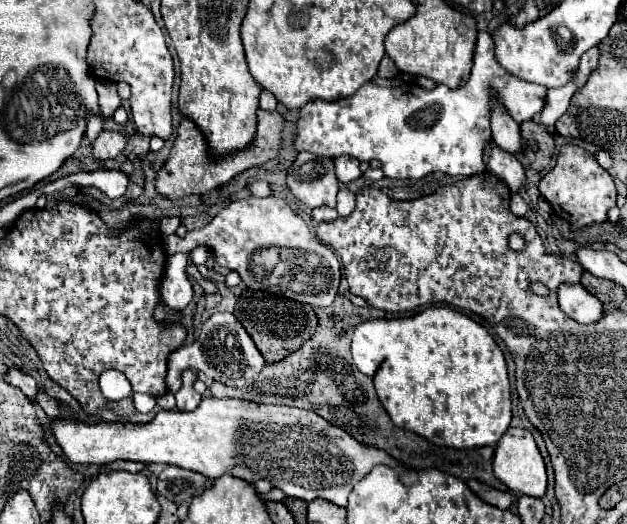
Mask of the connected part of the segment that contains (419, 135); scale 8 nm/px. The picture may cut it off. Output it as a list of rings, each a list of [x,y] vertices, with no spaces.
[[[488,32],[478,34],[478,44],[474,50],[474,64],[470,78],[464,86],[452,90],[448,86],[438,84],[432,90],[426,90],[422,86],[412,86],[410,92],[402,88],[380,88],[372,82],[366,82],[356,94],[326,102],[326,100],[312,100],[306,106],[300,108],[298,118],[298,138],[296,148],[316,154],[316,156],[352,156],[360,162],[380,160],[384,176],[398,178],[398,180],[420,180],[432,172],[442,172],[450,176],[474,176],[478,172],[484,172],[482,154],[484,148],[492,142],[492,130],[490,130],[490,116],[494,108],[494,100],[502,104],[508,116],[512,116],[516,122],[532,120],[544,106],[546,98],[546,86],[530,84],[526,80],[514,78],[508,70],[502,70],[500,62],[494,58],[494,42]]]

